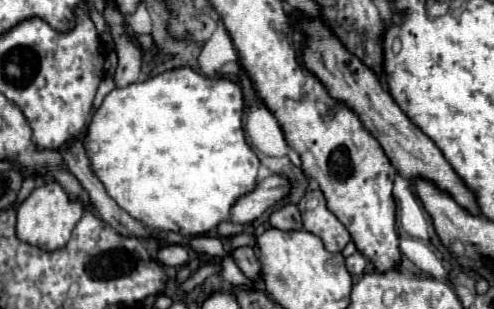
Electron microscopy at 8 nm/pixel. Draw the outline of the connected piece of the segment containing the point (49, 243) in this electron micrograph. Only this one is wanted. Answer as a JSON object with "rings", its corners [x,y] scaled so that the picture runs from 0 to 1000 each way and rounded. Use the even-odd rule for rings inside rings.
{"rings":[[[83,589],[34,673],[34,764],[83,809],[128,803],[144,770],[152,725],[168,699],[168,680],[168,654],[148,647],[119,589]]]}

